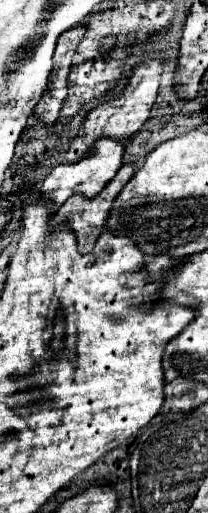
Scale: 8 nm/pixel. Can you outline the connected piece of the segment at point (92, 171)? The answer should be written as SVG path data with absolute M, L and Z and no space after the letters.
M103 136L99 140L95 140L95 144L91 146L89 154L85 154L81 160L71 162L71 164L59 164L51 170L51 174L43 180L41 184L41 192L43 196L51 202L51 210L57 212L59 206L73 194L73 192L81 192L85 196L97 196L101 192L101 188L117 174L125 148L127 148L129 140L115 140L109 136Z

